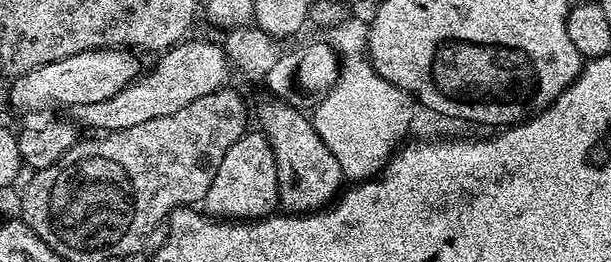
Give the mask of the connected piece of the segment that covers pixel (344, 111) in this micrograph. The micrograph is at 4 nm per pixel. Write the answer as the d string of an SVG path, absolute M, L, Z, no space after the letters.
M353 16L337 29L330 31L329 41L342 59L339 78L334 88L313 110L317 136L325 140L325 148L337 156L344 179L352 183L370 180L384 169L399 140L406 134L415 118L417 103L408 90L397 88L371 67L364 57L367 49L368 23Z

